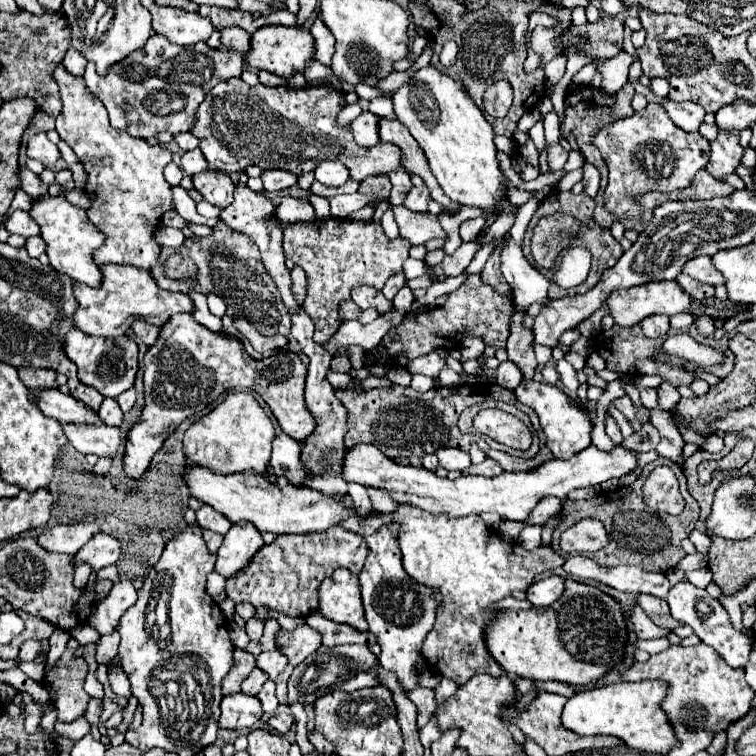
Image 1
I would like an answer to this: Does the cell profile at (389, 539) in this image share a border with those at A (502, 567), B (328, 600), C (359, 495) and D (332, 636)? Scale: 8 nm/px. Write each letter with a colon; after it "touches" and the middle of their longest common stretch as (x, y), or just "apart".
A: touches (412, 577)
B: touches (362, 602)
C: apart
D: touches (373, 635)

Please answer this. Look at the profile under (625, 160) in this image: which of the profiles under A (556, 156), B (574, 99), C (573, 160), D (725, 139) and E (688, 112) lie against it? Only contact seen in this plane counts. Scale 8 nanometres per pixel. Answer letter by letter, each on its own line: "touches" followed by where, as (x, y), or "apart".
A: apart
B: touches (606, 163)
C: apart
D: touches (709, 154)
E: touches (672, 120)

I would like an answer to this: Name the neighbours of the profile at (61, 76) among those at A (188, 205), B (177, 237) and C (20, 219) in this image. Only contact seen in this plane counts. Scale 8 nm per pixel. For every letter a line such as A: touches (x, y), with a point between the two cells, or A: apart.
A: touches (171, 198)
B: touches (154, 236)
C: apart

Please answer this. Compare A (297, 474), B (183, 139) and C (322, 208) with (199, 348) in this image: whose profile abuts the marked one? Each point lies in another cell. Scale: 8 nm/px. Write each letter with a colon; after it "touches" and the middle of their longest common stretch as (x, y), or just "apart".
A: touches (291, 436)
B: apart
C: apart

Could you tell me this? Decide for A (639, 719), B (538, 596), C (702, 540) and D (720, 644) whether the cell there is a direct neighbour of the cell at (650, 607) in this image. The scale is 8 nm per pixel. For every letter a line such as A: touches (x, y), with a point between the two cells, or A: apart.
A: apart
B: apart
C: apart
D: touches (670, 613)

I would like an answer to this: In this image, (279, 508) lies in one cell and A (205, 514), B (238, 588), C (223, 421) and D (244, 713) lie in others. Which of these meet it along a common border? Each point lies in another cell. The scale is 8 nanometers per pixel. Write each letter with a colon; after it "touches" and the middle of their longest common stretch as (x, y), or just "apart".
A: touches (219, 512)
B: touches (308, 532)
C: touches (225, 474)
D: apart

